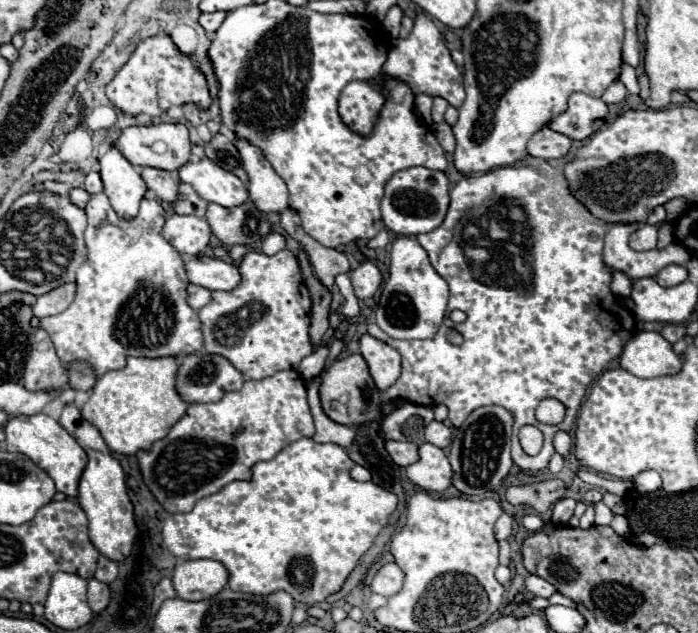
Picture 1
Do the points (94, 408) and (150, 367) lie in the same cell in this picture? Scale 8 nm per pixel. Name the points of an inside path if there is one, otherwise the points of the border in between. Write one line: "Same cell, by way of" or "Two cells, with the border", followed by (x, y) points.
Same cell, by way of (100, 390), (142, 379)

